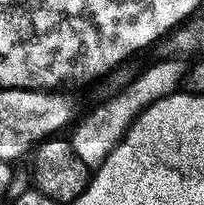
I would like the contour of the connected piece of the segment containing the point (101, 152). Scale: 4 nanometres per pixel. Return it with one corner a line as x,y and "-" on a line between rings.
164,59
161,63
146,68
129,87
122,88
117,95
112,95
105,103
98,104
84,120
81,118
75,124
76,132
70,135
74,153
82,157
82,161
89,169
99,167
100,162
123,141
130,125
150,104
173,94
181,86
185,70
185,64
180,64
176,59

